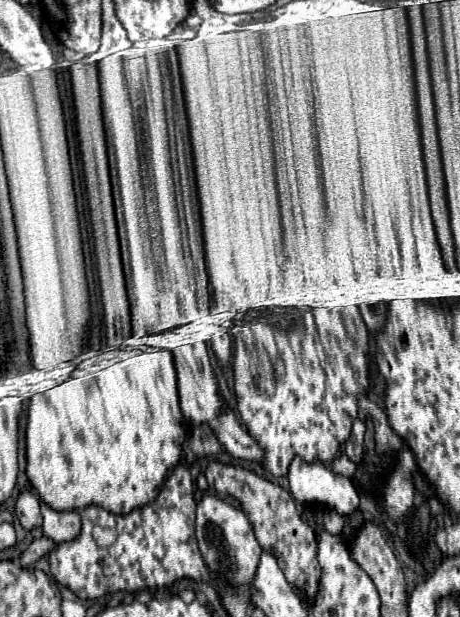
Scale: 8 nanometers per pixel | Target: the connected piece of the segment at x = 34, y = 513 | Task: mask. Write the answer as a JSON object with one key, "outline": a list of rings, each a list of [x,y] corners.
{"outline":[[[26,490],[16,500],[16,516],[24,530],[36,530],[42,526],[40,500],[32,490]]]}

